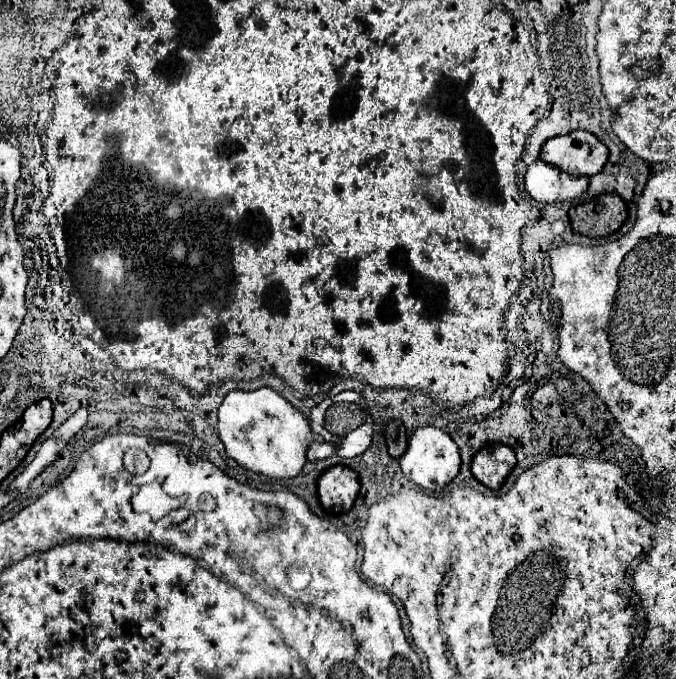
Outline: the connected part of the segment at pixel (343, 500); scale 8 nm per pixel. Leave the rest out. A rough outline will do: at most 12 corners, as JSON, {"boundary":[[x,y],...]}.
{"boundary":[[332,466],[318,480],[328,514],[346,514],[360,492],[358,474]]}

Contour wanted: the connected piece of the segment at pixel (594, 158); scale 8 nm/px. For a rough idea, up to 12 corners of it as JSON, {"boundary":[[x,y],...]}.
{"boundary":[[576,130],[548,140],[540,160],[590,178],[608,162],[594,134]]}

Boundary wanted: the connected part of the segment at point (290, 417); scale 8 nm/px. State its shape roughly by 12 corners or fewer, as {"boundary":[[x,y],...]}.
{"boundary":[[272,388],[228,392],[218,434],[230,458],[298,476],[308,420]]}

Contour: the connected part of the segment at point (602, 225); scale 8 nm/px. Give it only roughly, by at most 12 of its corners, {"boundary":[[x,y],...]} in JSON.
{"boundary":[[602,194],[570,208],[574,232],[610,236],[624,224],[626,202]]}

